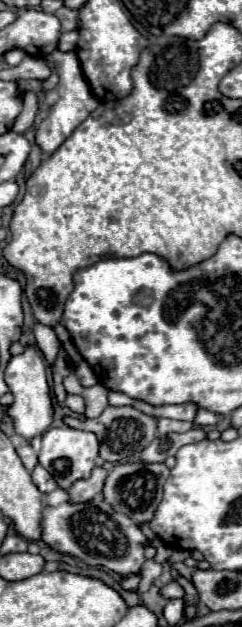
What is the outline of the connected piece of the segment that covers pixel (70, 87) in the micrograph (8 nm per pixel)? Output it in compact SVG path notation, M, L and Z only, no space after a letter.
M55 49L53 53L45 55L45 61L53 63L55 69L57 69L57 75L59 75L59 83L57 83L59 101L49 109L49 115L41 121L41 125L37 129L37 143L45 153L53 153L53 149L57 149L73 133L73 129L99 105L99 101L95 99L87 79L83 77L83 69L79 65L79 59L77 59L75 51Z

